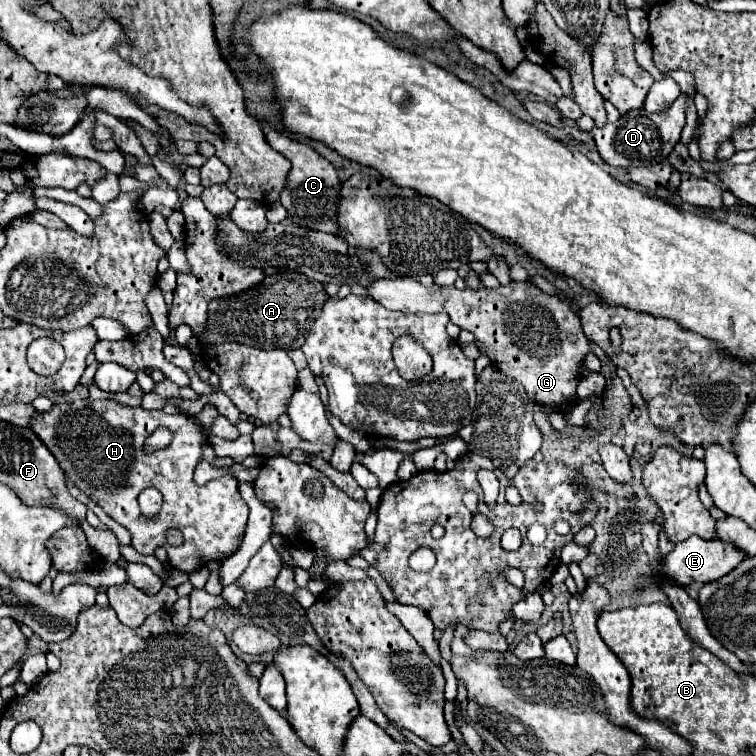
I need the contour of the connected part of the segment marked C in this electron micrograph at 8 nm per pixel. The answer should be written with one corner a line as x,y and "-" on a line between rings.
260,120
260,124
266,134
268,144
292,162
292,170
288,174
288,186
280,196
280,202
288,210
288,216
298,226
336,234
338,232
336,208
338,208
338,200
340,200
340,180
338,180
334,166
326,158
322,158
316,150
312,150
308,144
302,144
298,140
292,140
288,136
272,130
272,126
266,120

